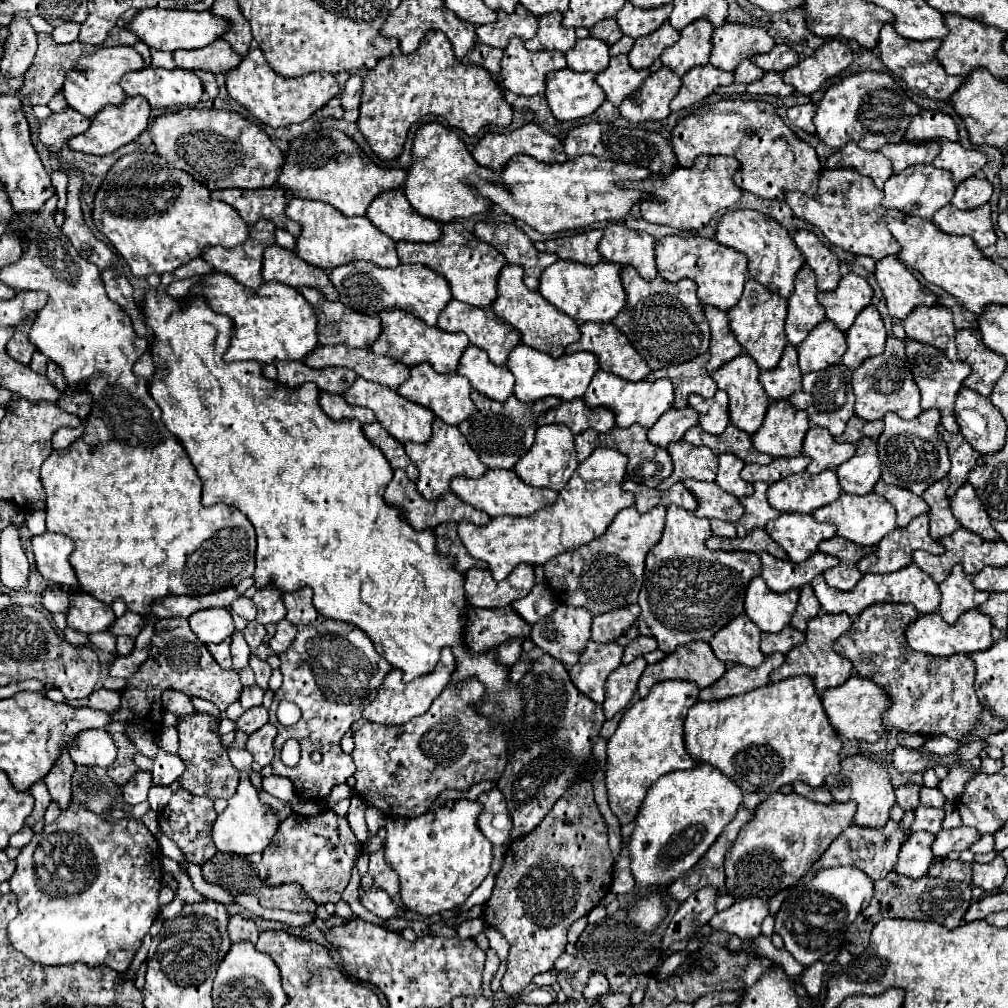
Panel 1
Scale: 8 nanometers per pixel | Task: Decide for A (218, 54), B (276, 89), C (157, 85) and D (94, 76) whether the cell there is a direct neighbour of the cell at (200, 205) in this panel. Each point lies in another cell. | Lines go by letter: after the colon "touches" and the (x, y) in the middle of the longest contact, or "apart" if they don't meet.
A: apart
B: apart
C: apart
D: apart

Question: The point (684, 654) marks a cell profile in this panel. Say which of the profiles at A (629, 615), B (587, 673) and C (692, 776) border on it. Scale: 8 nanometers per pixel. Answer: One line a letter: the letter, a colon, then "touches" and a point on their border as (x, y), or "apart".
A: apart
B: apart
C: apart

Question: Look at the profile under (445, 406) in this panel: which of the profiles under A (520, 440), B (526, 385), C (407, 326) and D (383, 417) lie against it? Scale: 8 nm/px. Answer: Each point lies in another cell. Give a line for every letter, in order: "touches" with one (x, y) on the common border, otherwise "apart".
A: touches (473, 410)
B: apart
C: touches (433, 367)
D: touches (415, 401)

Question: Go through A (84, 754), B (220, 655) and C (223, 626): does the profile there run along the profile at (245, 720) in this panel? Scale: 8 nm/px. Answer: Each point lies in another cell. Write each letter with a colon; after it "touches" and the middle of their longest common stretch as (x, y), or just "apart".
A: apart
B: apart
C: apart

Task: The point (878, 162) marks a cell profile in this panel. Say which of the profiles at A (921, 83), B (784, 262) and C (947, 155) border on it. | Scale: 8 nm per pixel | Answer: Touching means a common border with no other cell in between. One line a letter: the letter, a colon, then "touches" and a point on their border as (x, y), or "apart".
A: apart
B: apart
C: apart

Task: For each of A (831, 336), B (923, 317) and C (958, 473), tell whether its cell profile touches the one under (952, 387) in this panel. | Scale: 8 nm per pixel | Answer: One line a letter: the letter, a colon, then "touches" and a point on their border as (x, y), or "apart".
A: apart
B: touches (935, 347)
C: touches (950, 431)

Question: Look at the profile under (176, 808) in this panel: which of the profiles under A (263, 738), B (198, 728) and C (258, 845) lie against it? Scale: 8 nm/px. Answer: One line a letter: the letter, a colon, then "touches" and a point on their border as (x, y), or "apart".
A: apart
B: touches (197, 795)
C: touches (211, 836)

